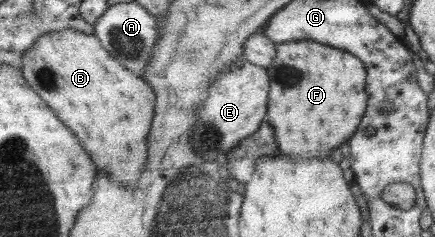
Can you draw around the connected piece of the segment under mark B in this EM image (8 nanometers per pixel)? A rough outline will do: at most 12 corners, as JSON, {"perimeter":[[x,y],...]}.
{"perimeter":[[42,35],[27,83],[135,188],[153,88],[98,36]]}

